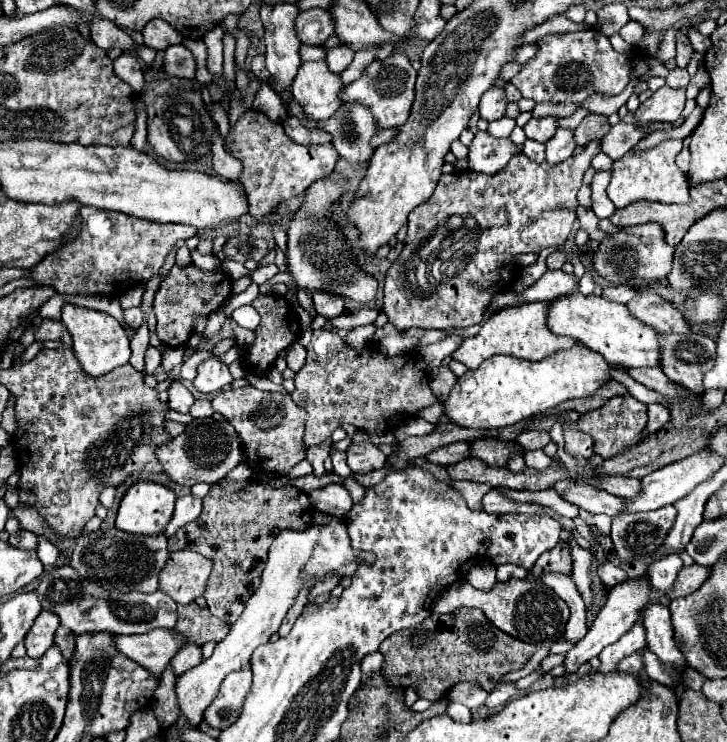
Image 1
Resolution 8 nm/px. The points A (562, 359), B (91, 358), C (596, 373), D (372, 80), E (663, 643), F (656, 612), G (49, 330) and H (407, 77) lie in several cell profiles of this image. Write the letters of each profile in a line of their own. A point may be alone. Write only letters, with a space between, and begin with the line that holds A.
A C
B
D H
E F
G

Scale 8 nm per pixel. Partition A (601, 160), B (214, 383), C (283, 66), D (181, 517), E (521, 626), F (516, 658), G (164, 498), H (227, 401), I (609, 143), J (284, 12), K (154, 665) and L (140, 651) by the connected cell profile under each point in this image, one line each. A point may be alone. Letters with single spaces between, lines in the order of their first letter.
A
B
C J
D
E
F
G
H
I
K L

